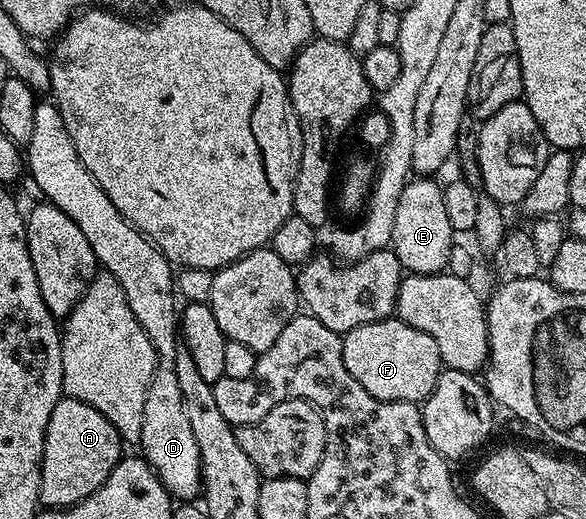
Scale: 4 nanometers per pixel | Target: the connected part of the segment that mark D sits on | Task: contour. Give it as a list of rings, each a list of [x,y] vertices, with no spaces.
[[[46,102],[36,103],[35,106],[35,125],[33,126],[33,138],[29,138],[29,142],[25,145],[25,164],[31,168],[31,180],[39,187],[39,192],[46,203],[57,206],[57,210],[61,210],[61,214],[69,214],[69,218],[73,218],[73,222],[77,222],[77,230],[81,230],[81,234],[85,234],[86,240],[89,242],[89,247],[93,249],[98,267],[106,270],[113,278],[117,278],[117,282],[121,286],[121,290],[125,290],[125,302],[129,302],[129,310],[133,310],[133,318],[137,318],[137,322],[141,322],[141,330],[145,330],[145,334],[149,334],[149,342],[153,342],[153,350],[155,351],[155,369],[153,370],[153,378],[149,382],[149,390],[145,394],[145,419],[141,421],[141,438],[139,439],[138,447],[143,448],[141,451],[142,459],[147,461],[147,464],[157,474],[157,478],[165,486],[165,490],[176,501],[191,502],[200,495],[203,486],[203,475],[201,474],[201,462],[199,461],[199,451],[197,450],[197,438],[193,435],[193,426],[189,423],[189,417],[185,414],[185,401],[181,399],[181,389],[177,383],[177,370],[173,366],[173,362],[177,362],[177,350],[181,347],[181,337],[179,334],[179,314],[180,309],[175,308],[175,300],[177,301],[177,276],[173,271],[173,265],[170,260],[163,257],[163,253],[151,243],[147,237],[142,236],[128,220],[123,218],[123,215],[117,210],[117,206],[113,206],[113,202],[109,202],[109,194],[105,194],[105,190],[101,190],[101,186],[97,186],[97,182],[93,178],[93,174],[89,174],[89,170],[85,170],[85,166],[81,162],[81,158],[77,158],[77,146],[73,146],[73,138],[69,138],[69,130],[65,130],[65,122],[61,122],[61,114],[54,103]]]

